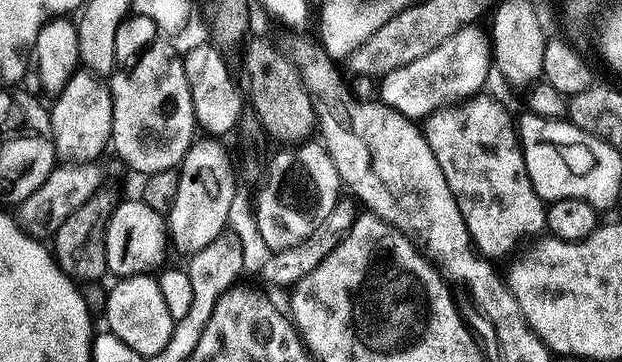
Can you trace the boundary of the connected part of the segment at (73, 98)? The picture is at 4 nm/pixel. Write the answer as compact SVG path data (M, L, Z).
M78 69L52 103L47 114L58 160L65 165L100 160L112 137L112 93L106 80L89 69Z

